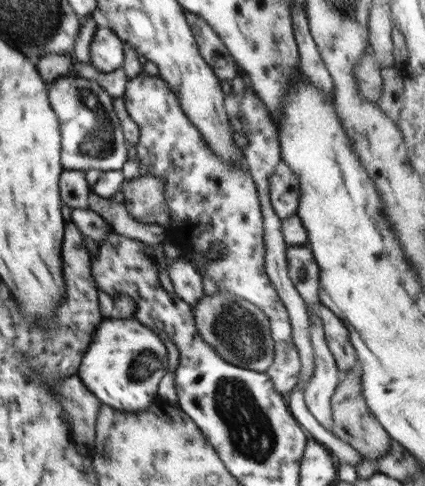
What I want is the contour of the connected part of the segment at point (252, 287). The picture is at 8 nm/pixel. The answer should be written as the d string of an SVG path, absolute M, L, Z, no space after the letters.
M144 69L140 70L136 77L130 78L126 83L122 98L126 111L139 127L139 141L136 149L140 176L150 174L166 179L165 197L168 208L170 208L170 216L172 216L170 225L165 226L166 239L180 245L182 254L179 257L189 259L190 255L194 253L194 242L200 241L202 235L208 233L212 227L214 243L224 245L222 263L208 263L208 265L196 267L196 269L202 277L204 274L210 274L210 278L216 282L216 286L230 292L233 299L249 301L266 314L266 318L270 322L270 333L275 343L274 360L266 372L276 391L287 396L287 393L294 388L299 380L301 361L292 339L292 327L287 309L265 271L264 252L266 252L266 247L264 245L263 217L257 188L246 164L242 162L230 164L212 152L208 142L201 137L200 130L188 120L188 116L184 115L184 110L178 104L178 96L174 95L170 86L159 76L149 75Z

